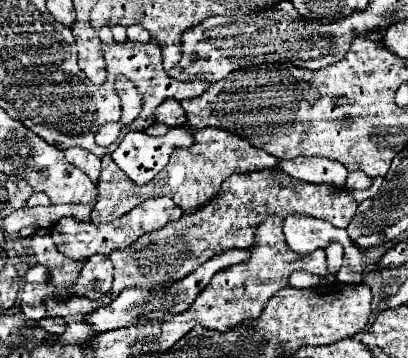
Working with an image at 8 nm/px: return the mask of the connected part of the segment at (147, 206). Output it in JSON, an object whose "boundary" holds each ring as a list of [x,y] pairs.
{"boundary":[[[169,197],[147,199],[139,207],[135,207],[131,213],[123,215],[121,219],[99,225],[99,227],[93,225],[93,223],[81,223],[81,221],[75,221],[75,219],[61,219],[59,223],[55,223],[51,227],[51,237],[53,237],[53,243],[57,245],[59,253],[63,253],[65,257],[69,257],[73,261],[85,261],[95,253],[109,255],[115,249],[125,249],[125,247],[133,245],[141,235],[157,231],[157,229],[165,227],[167,223],[177,221],[181,215],[183,215],[183,211]]]}

